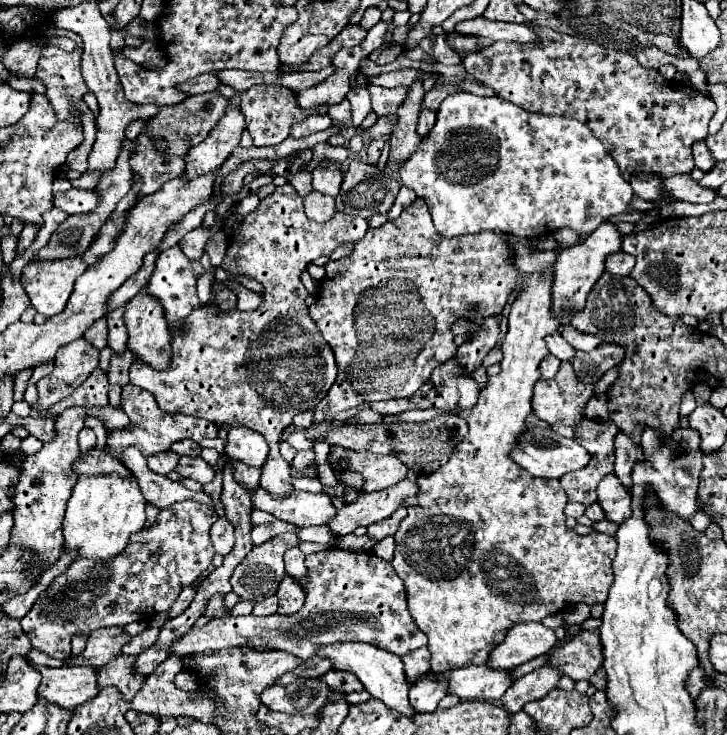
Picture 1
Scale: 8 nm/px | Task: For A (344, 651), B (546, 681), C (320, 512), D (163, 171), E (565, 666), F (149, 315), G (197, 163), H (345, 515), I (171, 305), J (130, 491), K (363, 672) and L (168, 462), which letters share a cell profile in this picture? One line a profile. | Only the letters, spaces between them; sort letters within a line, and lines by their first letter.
A K
B
C
D
E
F
G
H
I
J
L

